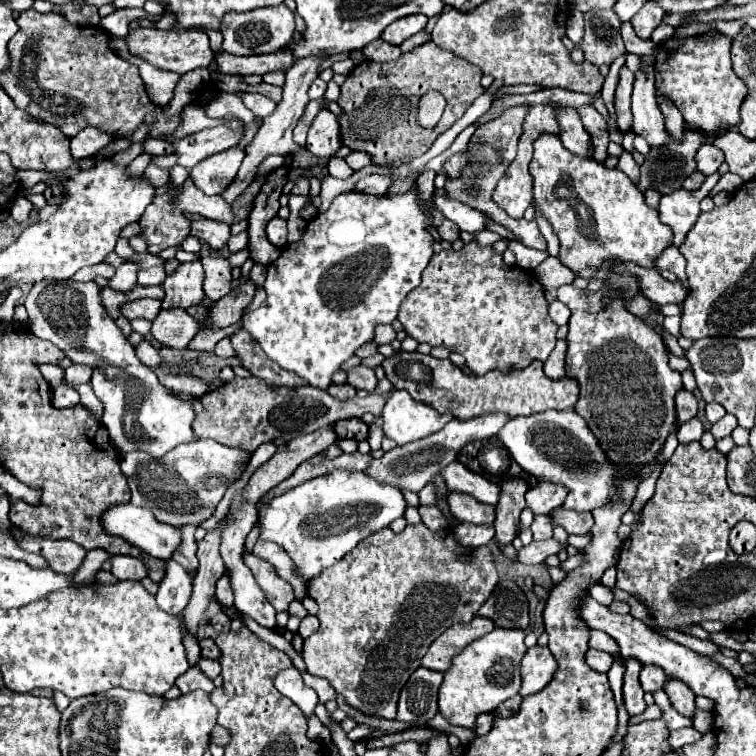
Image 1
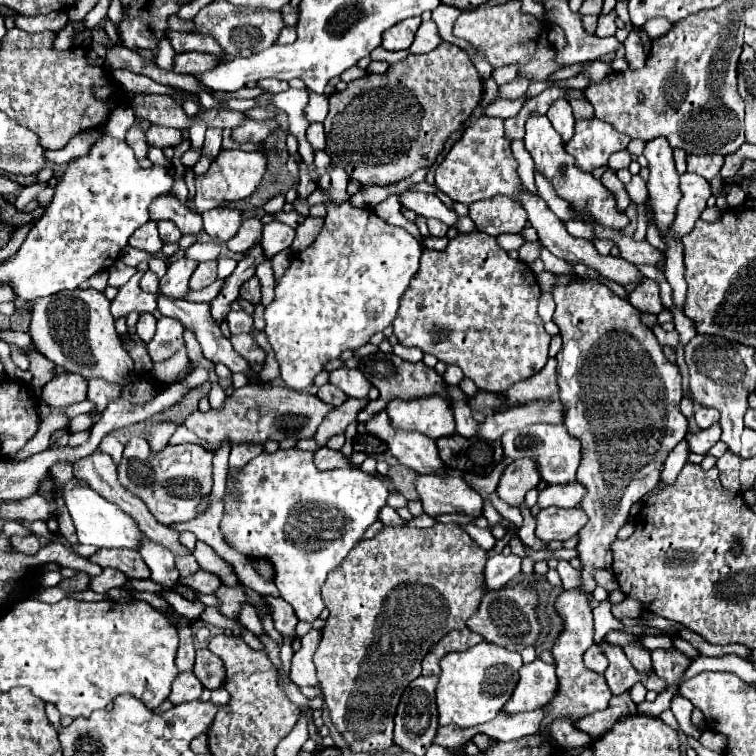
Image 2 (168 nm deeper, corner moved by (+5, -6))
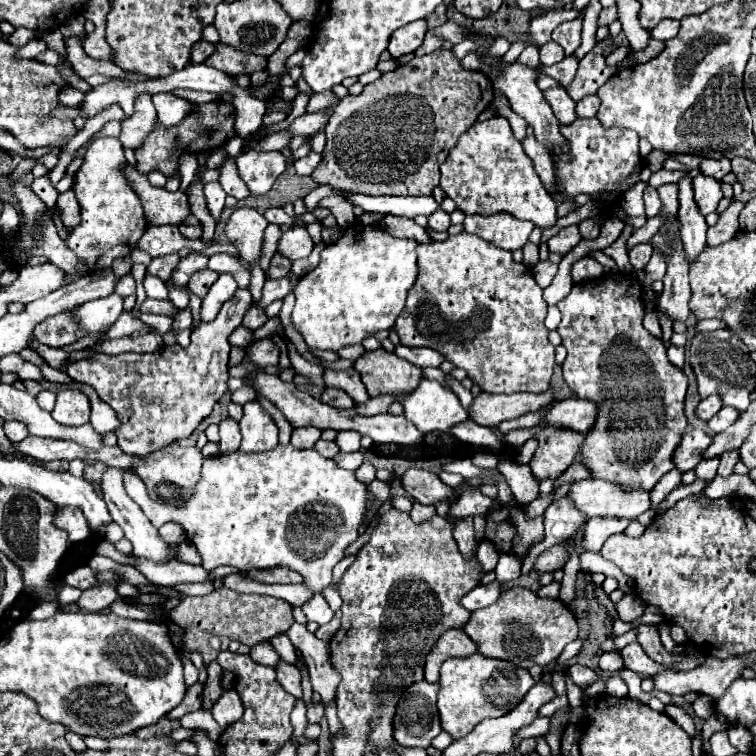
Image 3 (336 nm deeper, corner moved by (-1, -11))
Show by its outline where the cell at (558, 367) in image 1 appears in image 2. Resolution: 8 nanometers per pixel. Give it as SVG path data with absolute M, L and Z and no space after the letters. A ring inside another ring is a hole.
M548 359L546 367L538 373L532 375L530 379L522 381L522 383L514 383L514 387L508 387L506 391L500 393L504 399L508 399L508 405L524 405L530 401L538 401L538 399L558 399L558 383L556 383L556 359Z

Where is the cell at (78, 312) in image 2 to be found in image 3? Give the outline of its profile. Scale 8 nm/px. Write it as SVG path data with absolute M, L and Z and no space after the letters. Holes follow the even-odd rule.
M112 294L100 300L92 300L88 304L80 304L72 310L72 314L84 334L100 334L112 328L122 310L122 296Z

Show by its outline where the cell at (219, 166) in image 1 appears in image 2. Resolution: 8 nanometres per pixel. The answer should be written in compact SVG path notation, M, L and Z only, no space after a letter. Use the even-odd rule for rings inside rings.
M222 151L218 159L210 165L210 171L202 177L196 179L196 195L194 195L194 205L198 213L210 211L218 207L224 201L236 201L236 199L246 199L250 197L256 187L260 185L264 173L266 173L266 155L264 153L246 153L246 151Z

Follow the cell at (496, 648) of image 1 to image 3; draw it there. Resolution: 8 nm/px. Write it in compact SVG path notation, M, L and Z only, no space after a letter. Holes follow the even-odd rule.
M480 652L468 658L448 658L440 668L440 692L438 692L438 712L442 730L446 730L454 740L472 732L476 724L484 718L498 718L510 712L532 688L534 678L528 670L516 668L506 660L488 658Z

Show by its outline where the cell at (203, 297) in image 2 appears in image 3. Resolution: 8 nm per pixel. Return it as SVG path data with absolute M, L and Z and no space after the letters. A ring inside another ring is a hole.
M168 286L168 294L170 294L170 300L172 300L180 310L184 310L184 308L188 306L188 302L190 302L190 292L188 292L188 290L180 290L180 288L176 288L176 286Z

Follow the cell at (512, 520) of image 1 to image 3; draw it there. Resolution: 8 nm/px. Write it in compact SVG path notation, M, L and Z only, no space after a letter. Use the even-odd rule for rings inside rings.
M552 426L514 429L504 434L503 442L519 446L533 437L540 442L530 460L532 476L538 482L546 478L558 478L574 462L582 444L580 432Z

